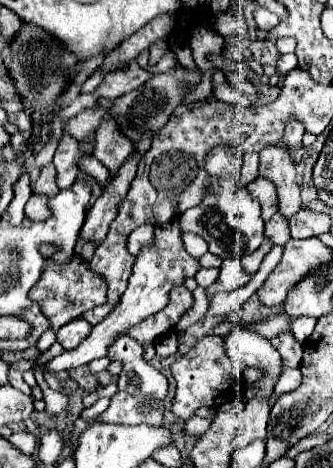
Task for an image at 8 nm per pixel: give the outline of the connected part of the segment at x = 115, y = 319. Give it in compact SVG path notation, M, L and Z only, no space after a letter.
M173 220L173 222L167 222L167 224L157 224L155 226L155 240L153 240L153 244L143 246L139 250L139 254L135 256L133 274L129 278L129 286L127 286L125 294L121 296L121 302L117 304L117 310L113 310L113 314L109 314L109 318L105 318L105 322L93 326L89 338L85 338L85 342L81 342L81 346L77 346L77 350L63 352L63 354L55 356L47 364L47 370L57 374L57 372L65 372L69 368L77 368L77 366L89 364L95 358L107 356L109 342L113 342L113 338L117 338L117 334L127 332L131 326L135 326L143 318L153 316L155 312L165 308L167 302L169 302L169 292L175 286L181 286L185 278L193 278L199 272L199 268L201 268L199 260L193 258L183 246L179 222Z

